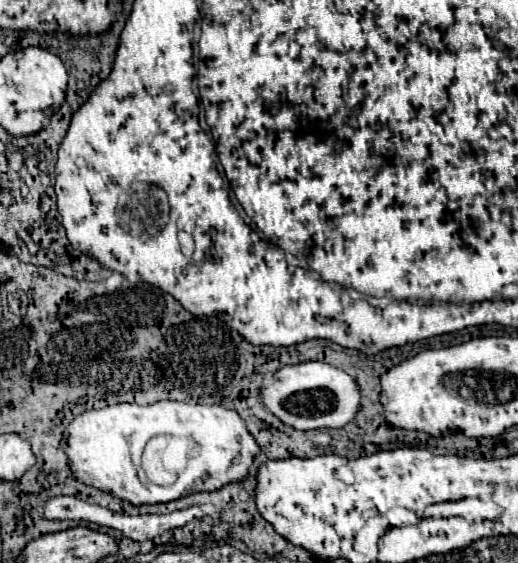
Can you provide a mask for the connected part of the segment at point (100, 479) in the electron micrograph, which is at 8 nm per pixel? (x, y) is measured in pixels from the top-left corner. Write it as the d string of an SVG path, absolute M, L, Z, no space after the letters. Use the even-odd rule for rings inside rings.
M158 401L154 405L136 405L136 403L116 403L96 411L80 413L68 425L68 437L64 453L68 455L68 465L76 481L96 487L104 493L110 493L122 501L132 505L156 505L156 503L170 503L180 497L186 497L196 491L216 491L232 481L242 481L248 475L248 467L252 459L260 451L254 437L248 433L244 421L238 417L236 411L224 409L220 405L186 405L180 401ZM154 435L174 435L174 437L188 437L198 445L198 455L190 457L186 469L178 475L178 481L168 487L160 487L148 481L146 473L140 467L140 453L148 439Z

